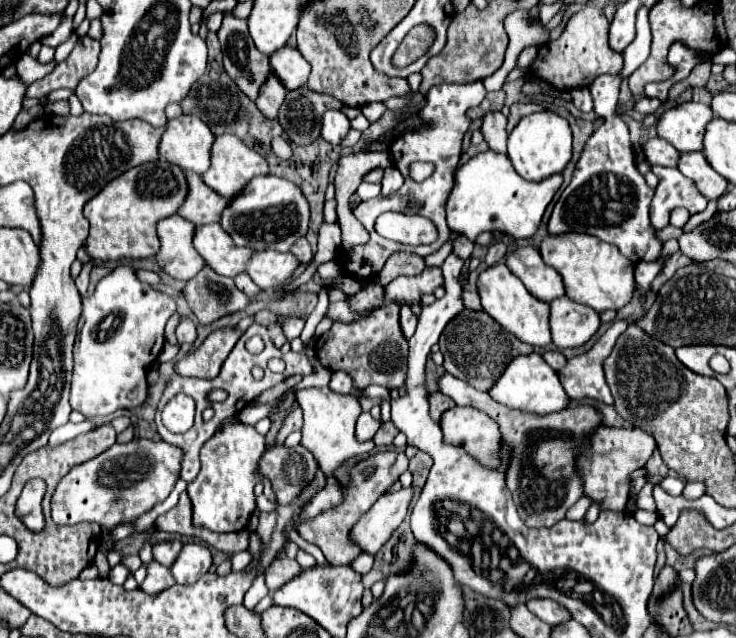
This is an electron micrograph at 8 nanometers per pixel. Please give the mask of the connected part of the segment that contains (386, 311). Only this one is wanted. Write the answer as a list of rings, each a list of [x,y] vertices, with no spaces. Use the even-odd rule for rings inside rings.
[[[389,304],[357,322],[335,322],[331,330],[317,338],[315,354],[323,368],[329,370],[345,370],[353,376],[355,388],[363,390],[369,384],[379,384],[385,388],[401,388],[405,382],[405,354],[407,340],[401,338],[401,328],[397,326],[399,306]]]

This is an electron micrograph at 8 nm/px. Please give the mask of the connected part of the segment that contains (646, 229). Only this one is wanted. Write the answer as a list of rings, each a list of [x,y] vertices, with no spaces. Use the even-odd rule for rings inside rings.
[[[641,8],[637,12],[637,36],[633,44],[623,52],[625,64],[621,68],[621,74],[601,76],[589,88],[593,98],[593,110],[605,124],[599,126],[597,132],[589,138],[573,172],[573,180],[563,190],[549,220],[549,234],[583,232],[597,236],[609,244],[615,244],[621,254],[635,264],[655,260],[661,254],[661,242],[655,238],[655,230],[649,226],[649,206],[653,198],[653,188],[649,188],[645,178],[637,172],[629,142],[629,128],[617,116],[616,106],[621,80],[633,74],[649,58],[651,28],[647,14],[647,8]]]

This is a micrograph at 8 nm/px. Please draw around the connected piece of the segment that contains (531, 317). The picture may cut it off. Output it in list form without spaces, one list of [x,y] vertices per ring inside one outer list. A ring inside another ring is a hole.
[[[493,264],[487,270],[483,270],[477,278],[477,290],[481,298],[481,306],[485,312],[489,312],[505,330],[521,338],[523,342],[531,346],[549,346],[551,344],[551,332],[549,332],[549,304],[533,298],[523,282],[511,274],[511,270],[505,264]]]

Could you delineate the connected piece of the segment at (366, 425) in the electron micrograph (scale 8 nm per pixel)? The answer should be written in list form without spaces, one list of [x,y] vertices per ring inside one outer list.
[[[363,412],[357,420],[357,438],[363,442],[371,440],[377,434],[379,426],[381,426],[381,420],[375,420],[369,412]]]

